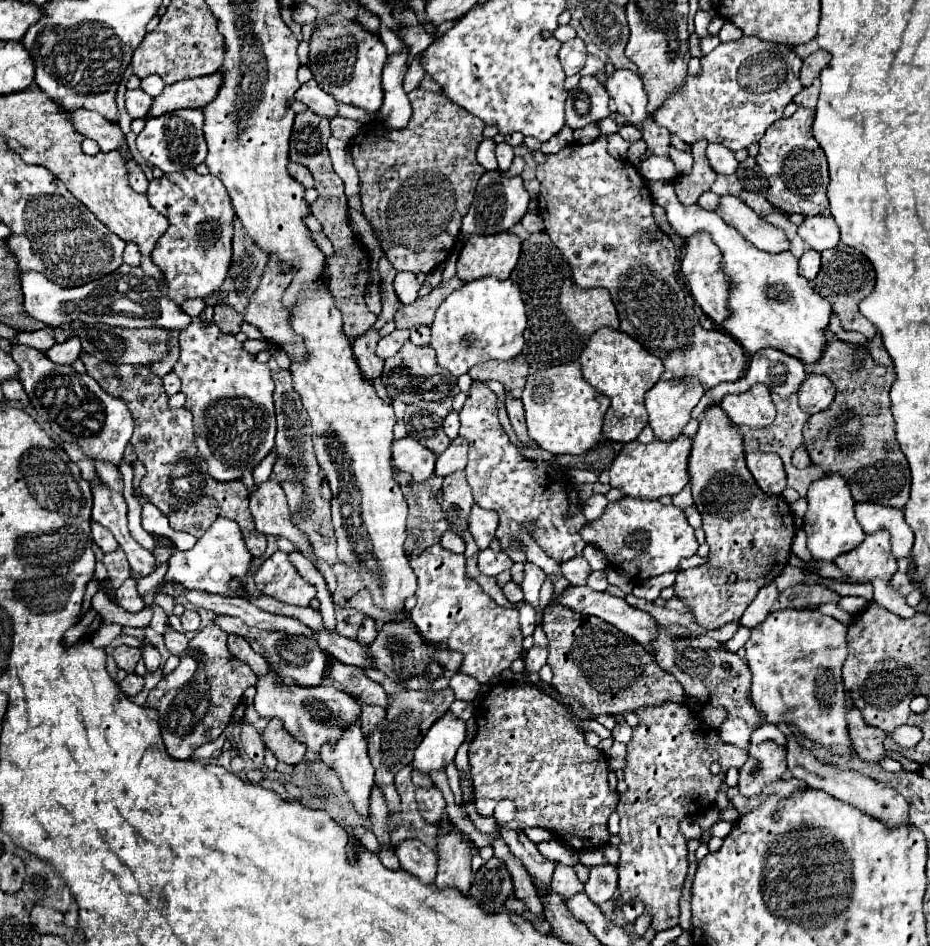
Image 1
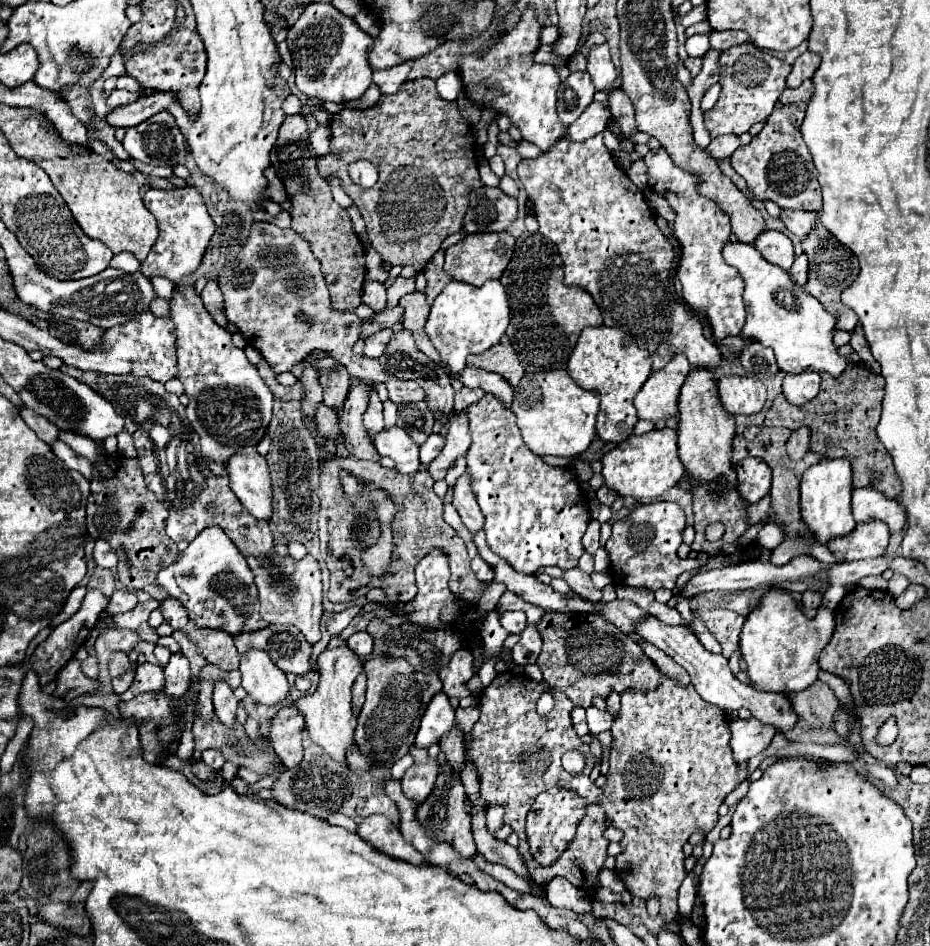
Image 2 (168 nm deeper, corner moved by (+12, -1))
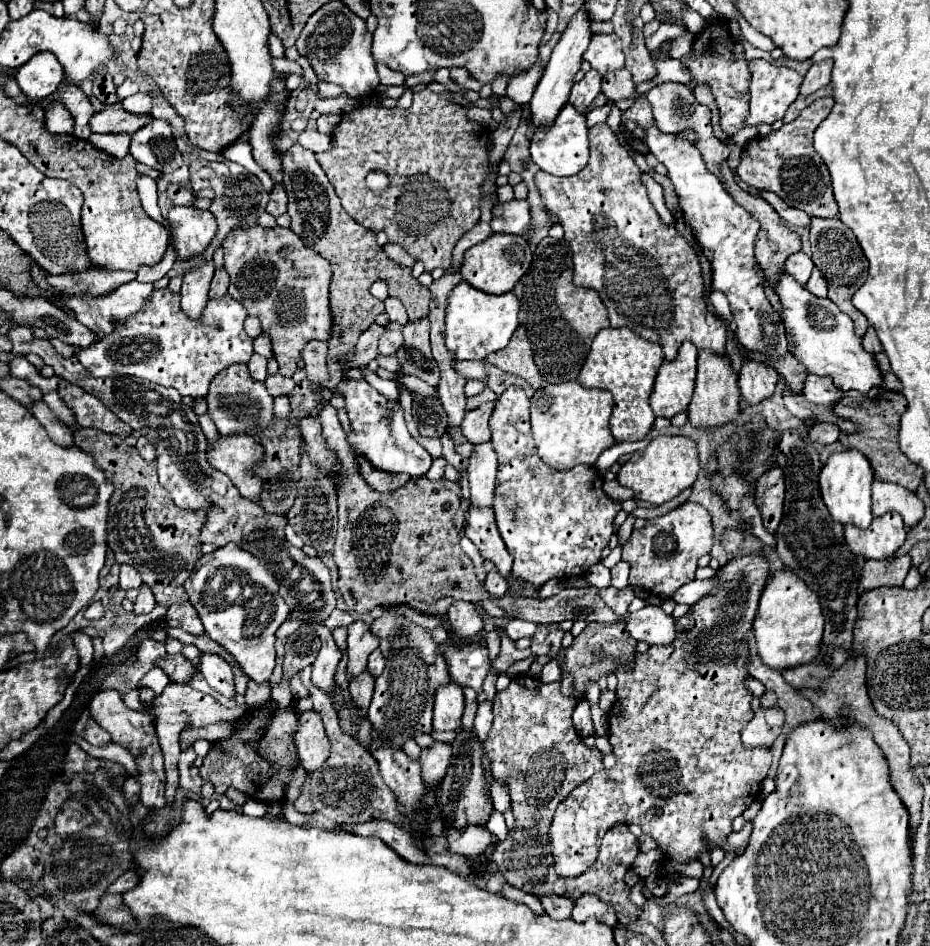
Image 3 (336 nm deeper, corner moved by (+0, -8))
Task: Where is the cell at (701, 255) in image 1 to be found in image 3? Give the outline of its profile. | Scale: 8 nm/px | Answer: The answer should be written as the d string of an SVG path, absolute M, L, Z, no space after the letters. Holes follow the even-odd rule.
M655 125L643 129L649 151L669 171L669 179L679 195L679 205L685 215L685 223L691 227L703 249L713 249L713 291L723 291L729 299L733 319L737 323L737 341L751 351L765 353L767 357L781 357L787 353L785 327L779 313L765 297L763 275L755 263L755 239L761 223L745 211L725 191L723 183L705 167L701 153L693 143L681 143L677 135L665 135Z

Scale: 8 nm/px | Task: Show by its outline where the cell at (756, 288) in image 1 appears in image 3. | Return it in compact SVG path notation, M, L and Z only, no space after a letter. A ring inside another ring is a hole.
M783 273L777 283L777 295L785 313L783 325L793 333L795 339L795 357L809 373L829 375L841 391L855 389L859 393L867 393L871 387L879 387L883 383L875 355L863 349L861 337L857 337L853 331L853 321L849 315L839 311L831 299L811 295L787 273Z

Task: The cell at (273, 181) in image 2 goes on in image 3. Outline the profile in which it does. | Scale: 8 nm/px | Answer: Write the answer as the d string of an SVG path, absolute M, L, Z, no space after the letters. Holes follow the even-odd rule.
M277 185L273 191L271 191L271 197L269 197L269 203L267 203L267 213L271 213L273 217L279 217L287 211L287 195L283 191L281 185Z

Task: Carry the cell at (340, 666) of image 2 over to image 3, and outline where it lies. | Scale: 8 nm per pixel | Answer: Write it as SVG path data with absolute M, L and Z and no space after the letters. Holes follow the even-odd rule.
M353 621L347 627L347 631L349 631L349 637L347 637L347 653L349 653L347 673L359 675L361 671L367 669L369 653L373 653L373 649L379 647L379 637L371 633L371 629L365 621Z

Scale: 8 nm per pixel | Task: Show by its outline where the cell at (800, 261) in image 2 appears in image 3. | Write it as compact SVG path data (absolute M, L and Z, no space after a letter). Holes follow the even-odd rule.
M815 267L813 269L813 273L811 273L811 279L807 281L807 285L805 285L815 297L827 297L827 281L823 279L823 275L821 275L821 271Z

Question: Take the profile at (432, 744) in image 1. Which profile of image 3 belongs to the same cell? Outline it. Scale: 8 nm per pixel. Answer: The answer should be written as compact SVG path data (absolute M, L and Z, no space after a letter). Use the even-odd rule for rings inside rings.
M457 683L439 685L433 707L433 727L439 731L459 731L463 715L463 689Z

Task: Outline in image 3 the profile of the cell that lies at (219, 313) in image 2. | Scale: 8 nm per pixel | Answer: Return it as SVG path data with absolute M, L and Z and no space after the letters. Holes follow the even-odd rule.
M217 269L215 277L211 281L209 297L223 297L227 293L227 287L229 287L229 275L227 275L227 271L225 269Z

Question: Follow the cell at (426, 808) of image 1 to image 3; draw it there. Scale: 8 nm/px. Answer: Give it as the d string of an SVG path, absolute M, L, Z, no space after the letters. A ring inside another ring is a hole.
M433 741L429 747L421 751L421 767L423 767L423 779L427 785L437 787L441 785L445 771L449 767L451 759L451 745Z

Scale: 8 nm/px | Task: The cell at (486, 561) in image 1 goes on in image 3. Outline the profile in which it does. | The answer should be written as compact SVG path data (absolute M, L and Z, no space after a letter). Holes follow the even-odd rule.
M491 569L487 573L487 579L485 579L485 589L493 595L493 597L501 597L509 591L507 587L507 581L503 579L503 575L499 573L499 569Z

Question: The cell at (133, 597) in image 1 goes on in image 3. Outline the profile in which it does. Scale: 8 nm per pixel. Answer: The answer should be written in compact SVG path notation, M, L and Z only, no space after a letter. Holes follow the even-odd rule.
M143 583L143 585L139 587L139 597L137 597L137 601L135 601L135 609L133 609L133 613L137 613L137 615L151 613L155 605L157 605L157 603L155 603L153 591L149 591L149 587Z

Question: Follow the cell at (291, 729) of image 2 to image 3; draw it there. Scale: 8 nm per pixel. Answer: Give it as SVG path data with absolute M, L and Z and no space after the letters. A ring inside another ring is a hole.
M305 711L299 717L299 727L295 733L295 747L299 763L307 773L317 771L329 759L329 737L325 733L321 715L317 711Z

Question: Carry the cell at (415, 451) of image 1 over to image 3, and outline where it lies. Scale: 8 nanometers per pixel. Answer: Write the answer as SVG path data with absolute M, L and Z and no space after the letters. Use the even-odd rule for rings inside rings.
M363 379L341 381L333 393L345 399L345 409L351 421L351 433L347 433L347 441L355 457L365 457L375 469L385 473L407 473L411 477L421 477L429 471L433 457L407 431L403 407L399 401L383 397Z

